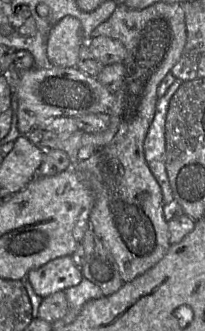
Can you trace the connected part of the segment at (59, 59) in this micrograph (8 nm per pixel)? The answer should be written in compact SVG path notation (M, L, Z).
M65 16L50 30L47 41L47 57L51 66L75 67L79 51L85 43L80 21Z

